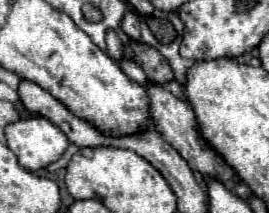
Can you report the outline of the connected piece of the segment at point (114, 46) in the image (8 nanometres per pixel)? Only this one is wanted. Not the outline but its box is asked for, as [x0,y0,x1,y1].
[108,32,124,64]

